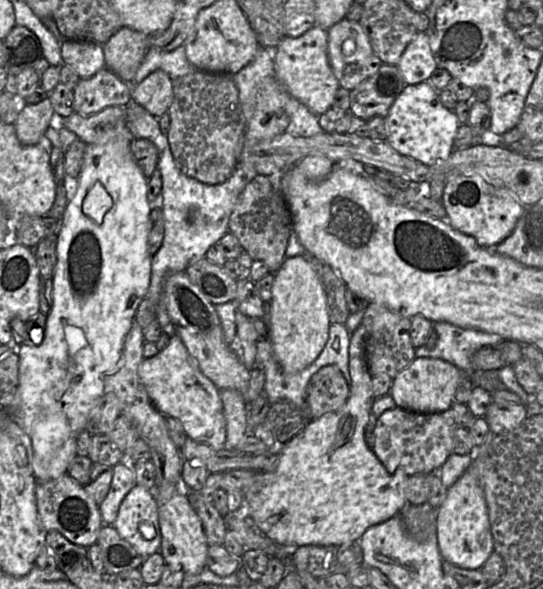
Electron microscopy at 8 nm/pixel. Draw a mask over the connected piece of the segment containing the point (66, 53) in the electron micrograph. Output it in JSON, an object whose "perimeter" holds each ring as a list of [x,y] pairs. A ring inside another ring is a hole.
{"perimeter":[[[64,39],[60,44],[63,64],[70,66],[81,79],[90,78],[105,67],[103,45],[92,41]]]}

